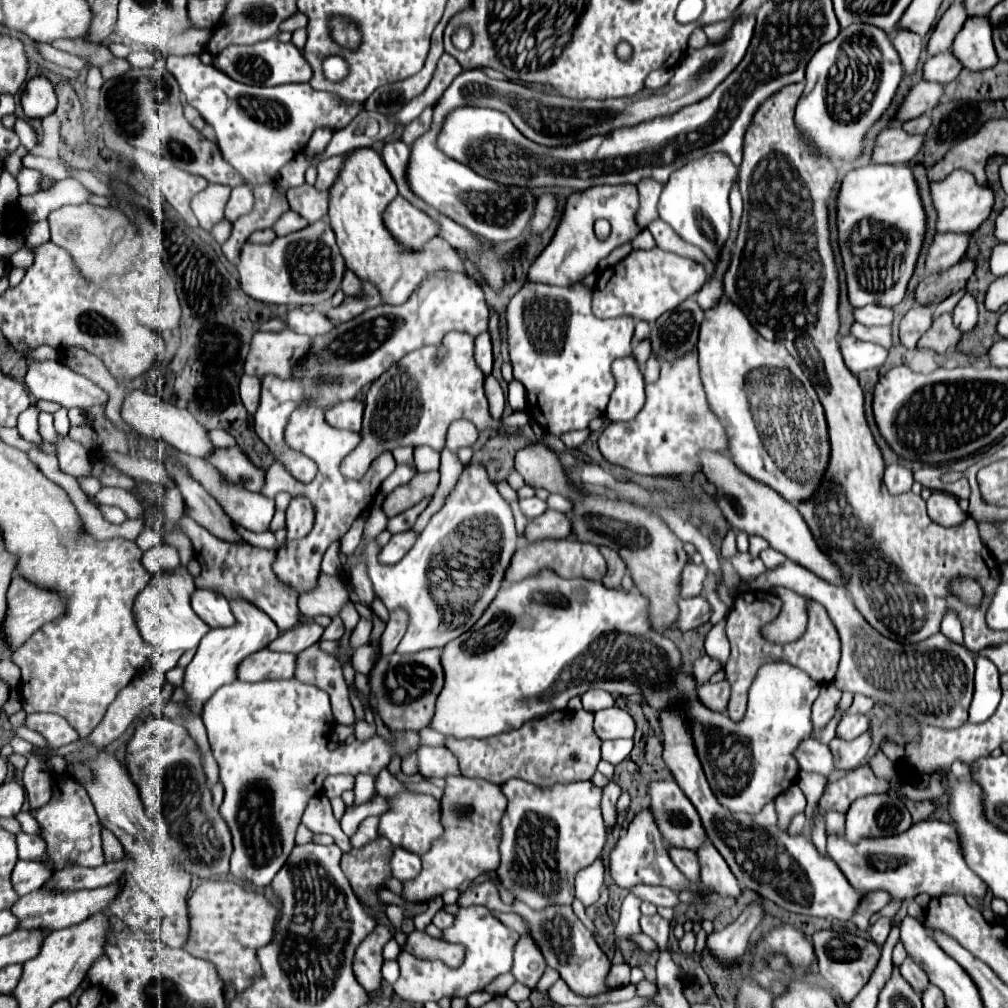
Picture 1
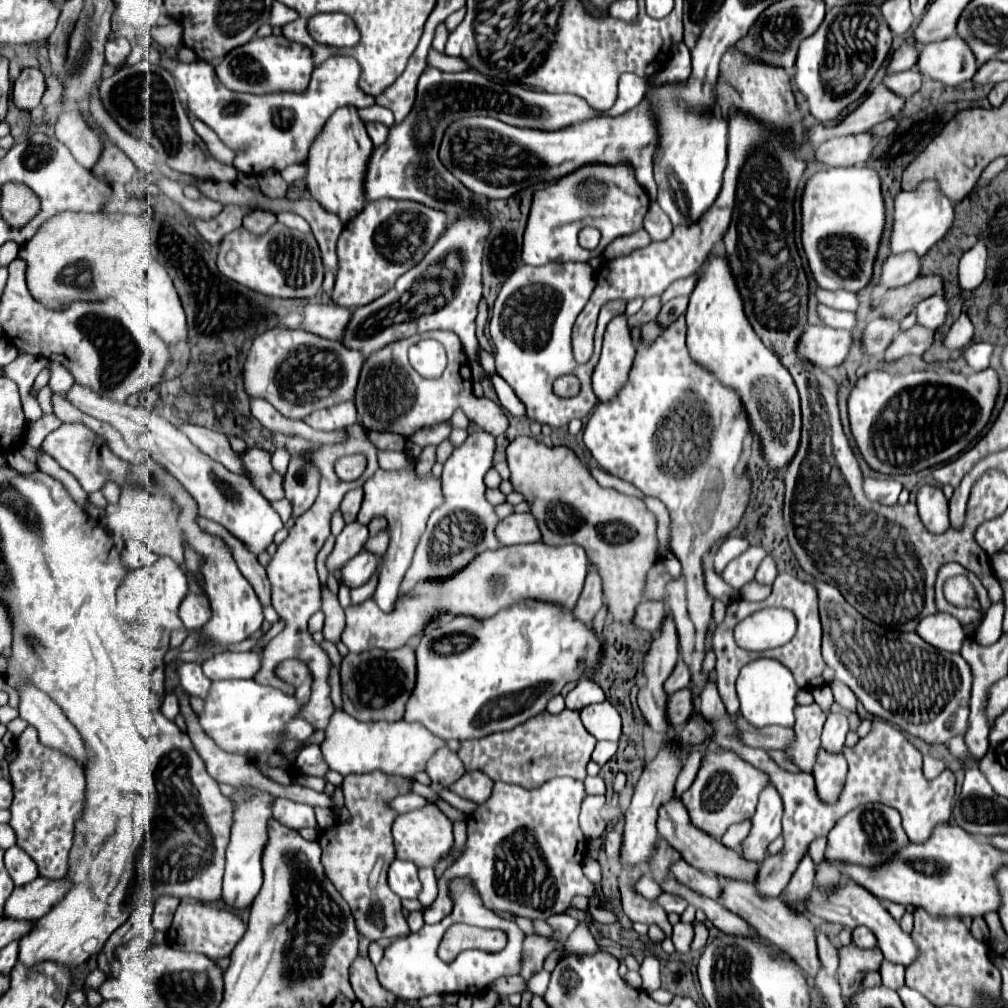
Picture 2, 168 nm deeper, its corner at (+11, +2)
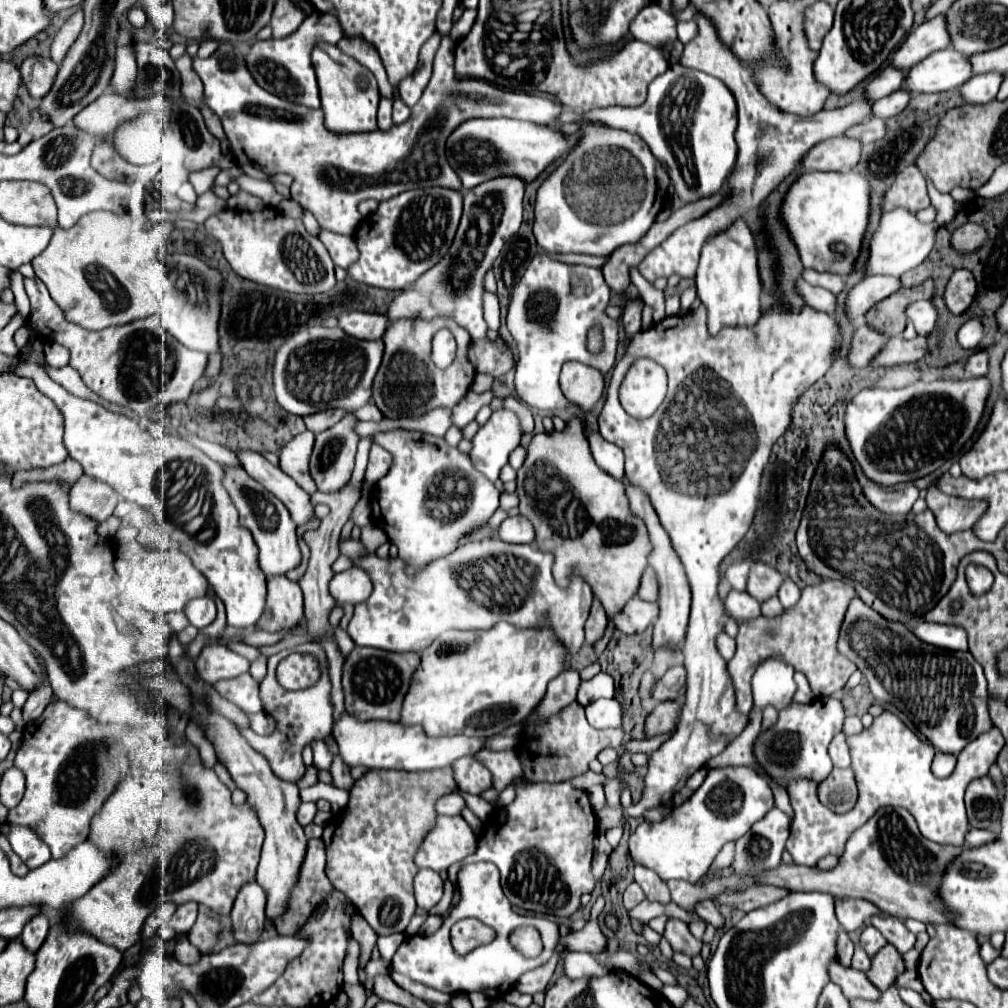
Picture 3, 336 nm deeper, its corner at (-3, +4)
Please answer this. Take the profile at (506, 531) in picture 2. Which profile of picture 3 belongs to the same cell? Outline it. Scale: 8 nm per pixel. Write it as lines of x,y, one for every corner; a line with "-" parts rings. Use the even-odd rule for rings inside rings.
511,516
511,518
507,518
499,526
497,534
499,534
499,538
503,542
511,542
511,544
533,544
533,540
535,540
533,526
523,516

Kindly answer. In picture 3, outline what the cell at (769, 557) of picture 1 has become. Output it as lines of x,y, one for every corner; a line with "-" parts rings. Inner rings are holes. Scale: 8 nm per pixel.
787,578
787,580
783,582
781,590
779,590
779,600
781,600
781,604
783,604
785,608
791,608
791,606
795,606
795,602
799,600
799,594
801,594
801,590
797,588
797,584

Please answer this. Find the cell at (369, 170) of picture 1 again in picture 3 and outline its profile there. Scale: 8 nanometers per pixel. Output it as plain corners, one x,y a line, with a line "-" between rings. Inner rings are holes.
317,42
311,52
311,62
317,72
317,82
321,90
325,126
333,132
377,130
377,104
381,96
379,96
375,76
365,66
359,66
359,62
343,54
335,44

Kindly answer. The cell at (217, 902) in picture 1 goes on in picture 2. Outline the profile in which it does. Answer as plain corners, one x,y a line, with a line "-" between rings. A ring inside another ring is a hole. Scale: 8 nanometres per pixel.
181,900
175,920
171,928
167,930
167,944
175,950
187,950
187,952
201,952
209,956
211,960
227,958
233,950
233,946
243,938
247,928
247,922
235,912
227,908
219,908
213,902
201,902
201,900

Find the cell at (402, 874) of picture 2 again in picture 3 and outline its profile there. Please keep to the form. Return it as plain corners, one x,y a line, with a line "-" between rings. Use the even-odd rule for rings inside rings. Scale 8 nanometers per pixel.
419,870
415,876
415,900
417,906
429,912
443,896
443,880
433,870

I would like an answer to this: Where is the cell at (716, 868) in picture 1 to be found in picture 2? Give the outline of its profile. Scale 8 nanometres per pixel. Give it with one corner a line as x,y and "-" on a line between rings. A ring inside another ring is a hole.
715,876
721,884
721,904
741,916
745,922
749,922
765,940
775,944
779,950
789,954
795,964
799,964
807,976
815,978
819,970
819,958
817,958
817,946
815,946
815,930
809,922
809,918
803,912
797,912
791,908
783,898
763,898
757,894
751,882
743,880
729,880
725,876

